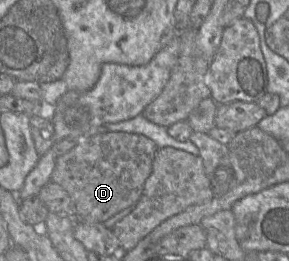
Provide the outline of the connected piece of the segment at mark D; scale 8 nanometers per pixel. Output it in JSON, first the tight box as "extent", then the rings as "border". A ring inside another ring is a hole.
{"extent":[51,132,158,223],"border":[[[105,132],[89,135],[70,151],[57,157],[51,181],[68,192],[78,220],[103,223],[137,203],[158,148],[153,140],[142,134]]]}

